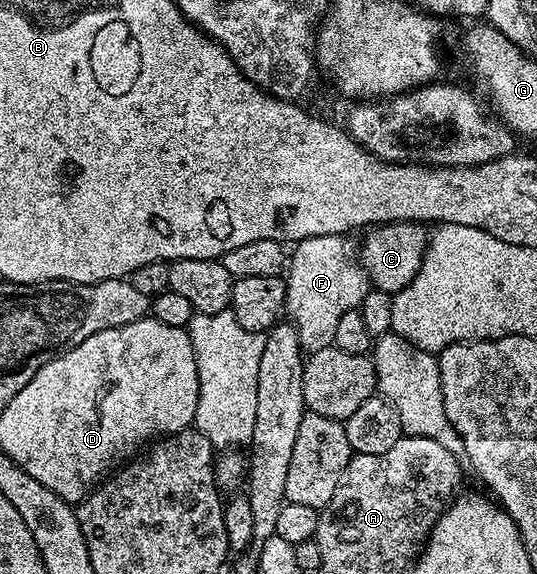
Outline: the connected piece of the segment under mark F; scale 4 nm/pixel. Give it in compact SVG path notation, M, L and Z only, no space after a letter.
M346 234L309 237L294 244L290 252L285 268L285 315L295 327L304 352L332 346L335 341L333 333L337 329L337 321L341 321L341 313L356 310L359 302L367 296L369 280L356 258L356 240L354 243L351 239L354 238Z

